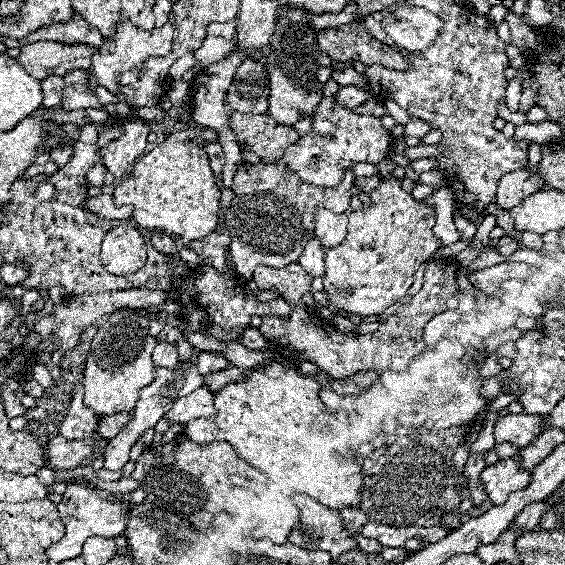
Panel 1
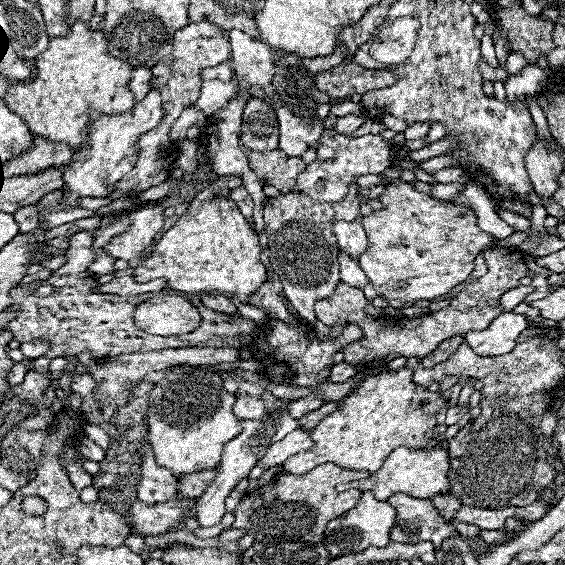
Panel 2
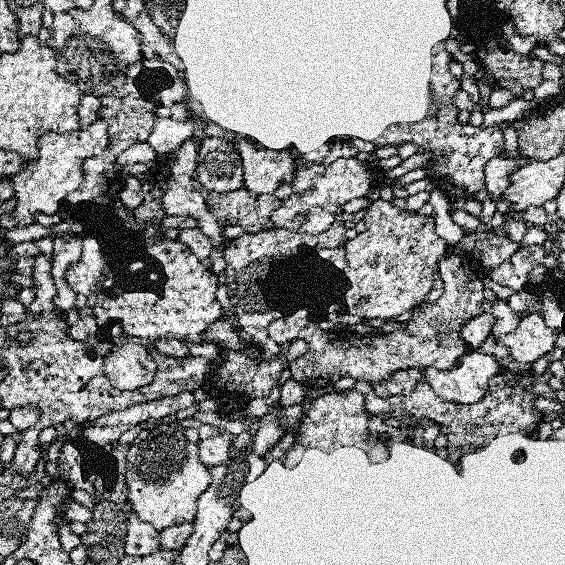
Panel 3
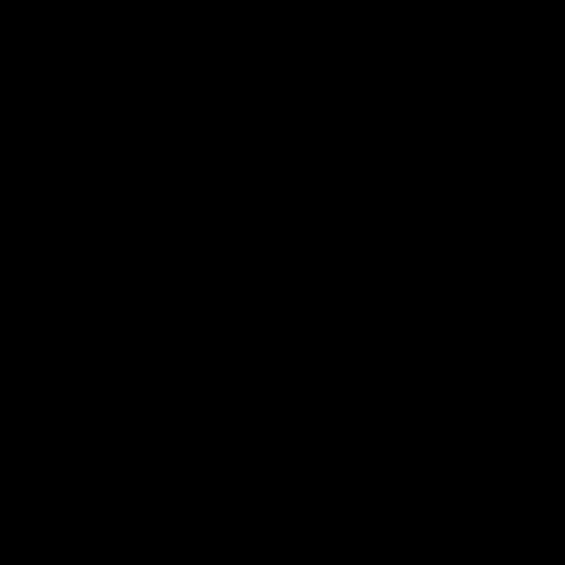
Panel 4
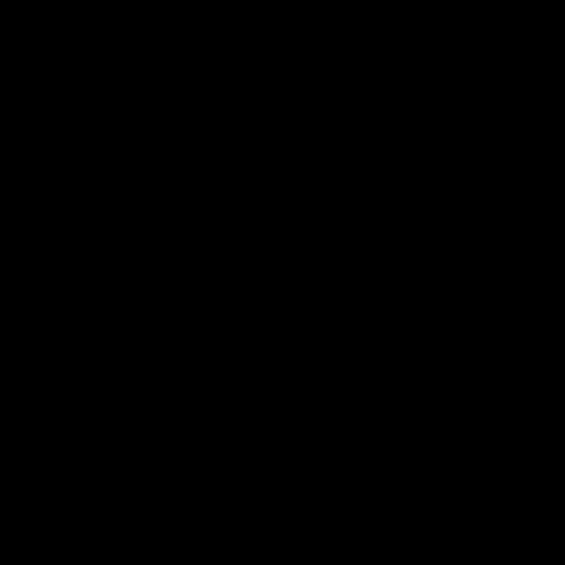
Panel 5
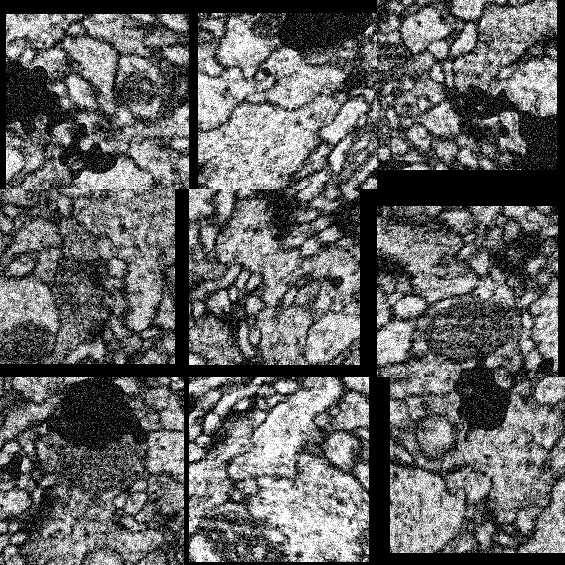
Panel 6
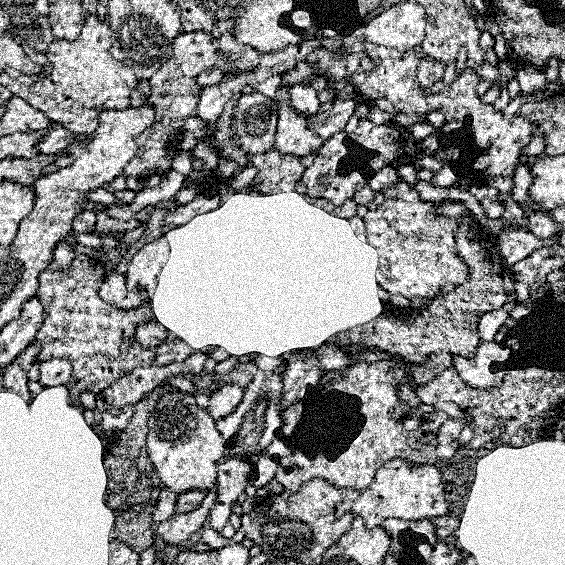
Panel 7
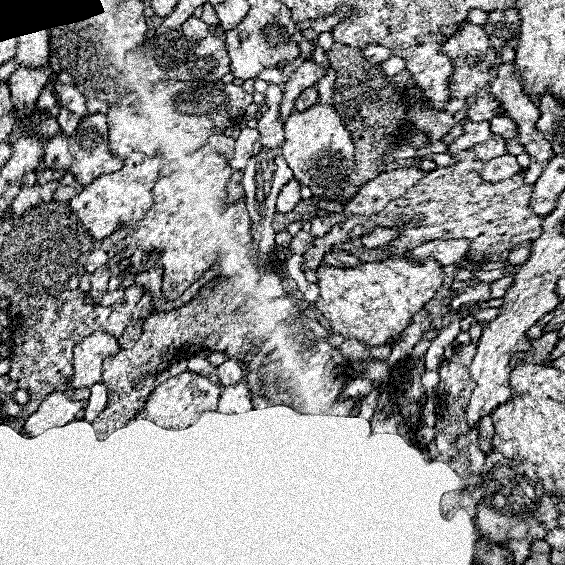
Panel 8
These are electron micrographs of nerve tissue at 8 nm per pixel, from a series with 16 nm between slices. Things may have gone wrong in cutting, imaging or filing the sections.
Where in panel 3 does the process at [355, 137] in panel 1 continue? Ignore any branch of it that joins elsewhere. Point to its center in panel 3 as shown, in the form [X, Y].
[320, 190]

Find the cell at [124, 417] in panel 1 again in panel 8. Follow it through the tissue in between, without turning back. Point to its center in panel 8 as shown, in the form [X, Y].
[309, 97]

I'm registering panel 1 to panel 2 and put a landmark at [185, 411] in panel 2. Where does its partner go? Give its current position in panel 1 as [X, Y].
[115, 355]

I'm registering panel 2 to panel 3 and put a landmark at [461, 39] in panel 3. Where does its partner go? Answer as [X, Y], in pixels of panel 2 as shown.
[483, 1]

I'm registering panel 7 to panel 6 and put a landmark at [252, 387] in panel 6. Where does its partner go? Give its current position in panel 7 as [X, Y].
[141, 200]

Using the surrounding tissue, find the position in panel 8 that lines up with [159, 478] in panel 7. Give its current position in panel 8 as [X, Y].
[337, 115]

